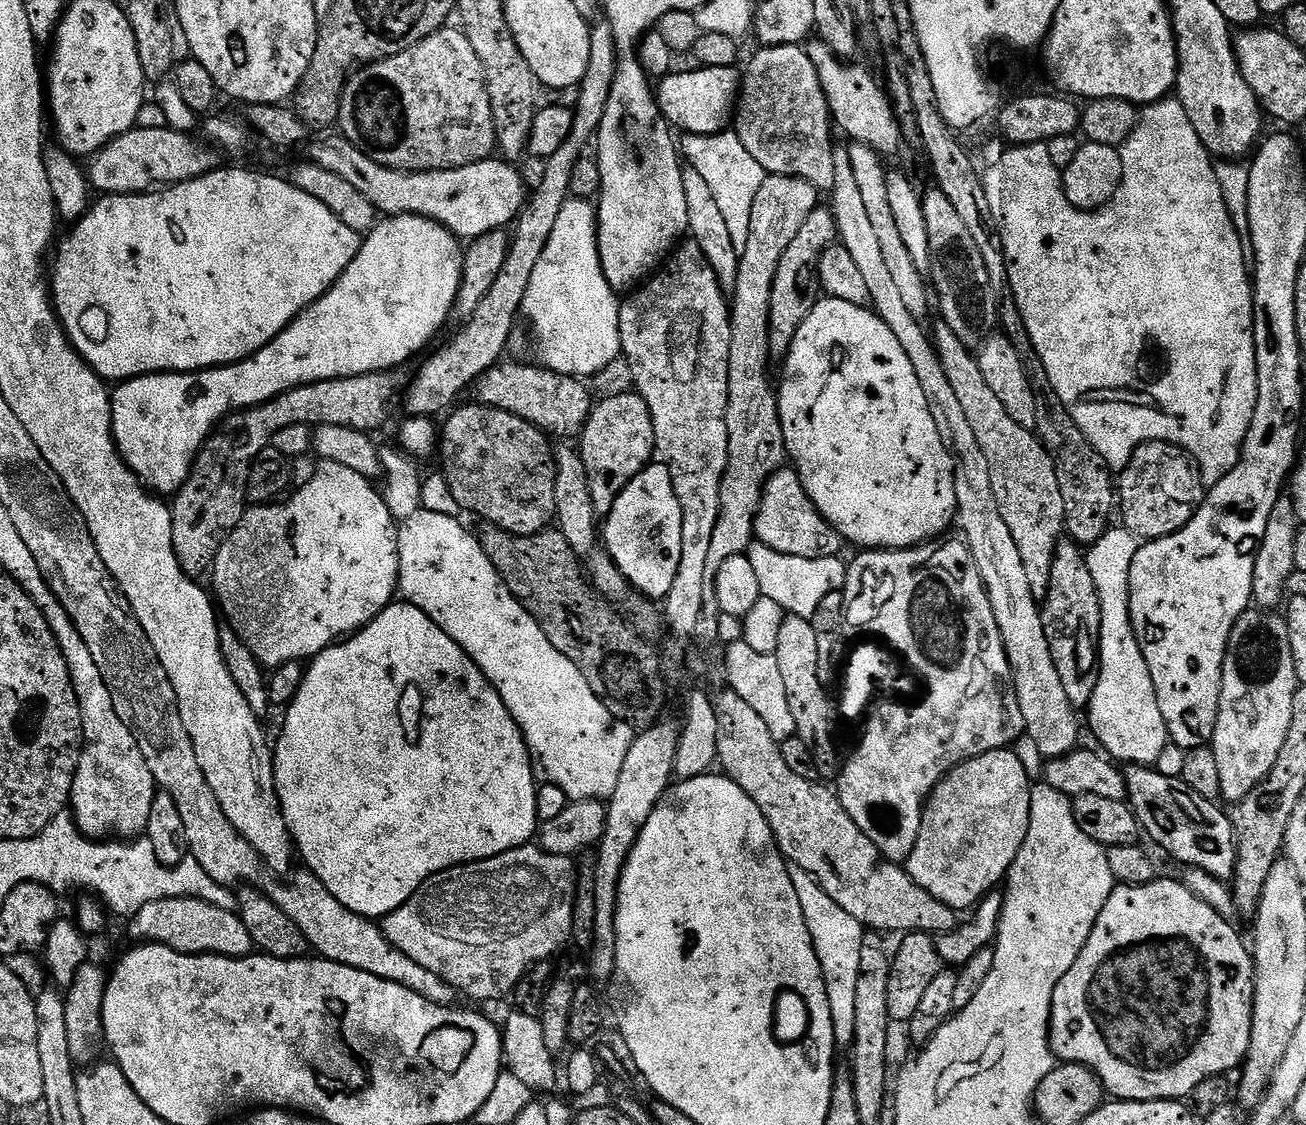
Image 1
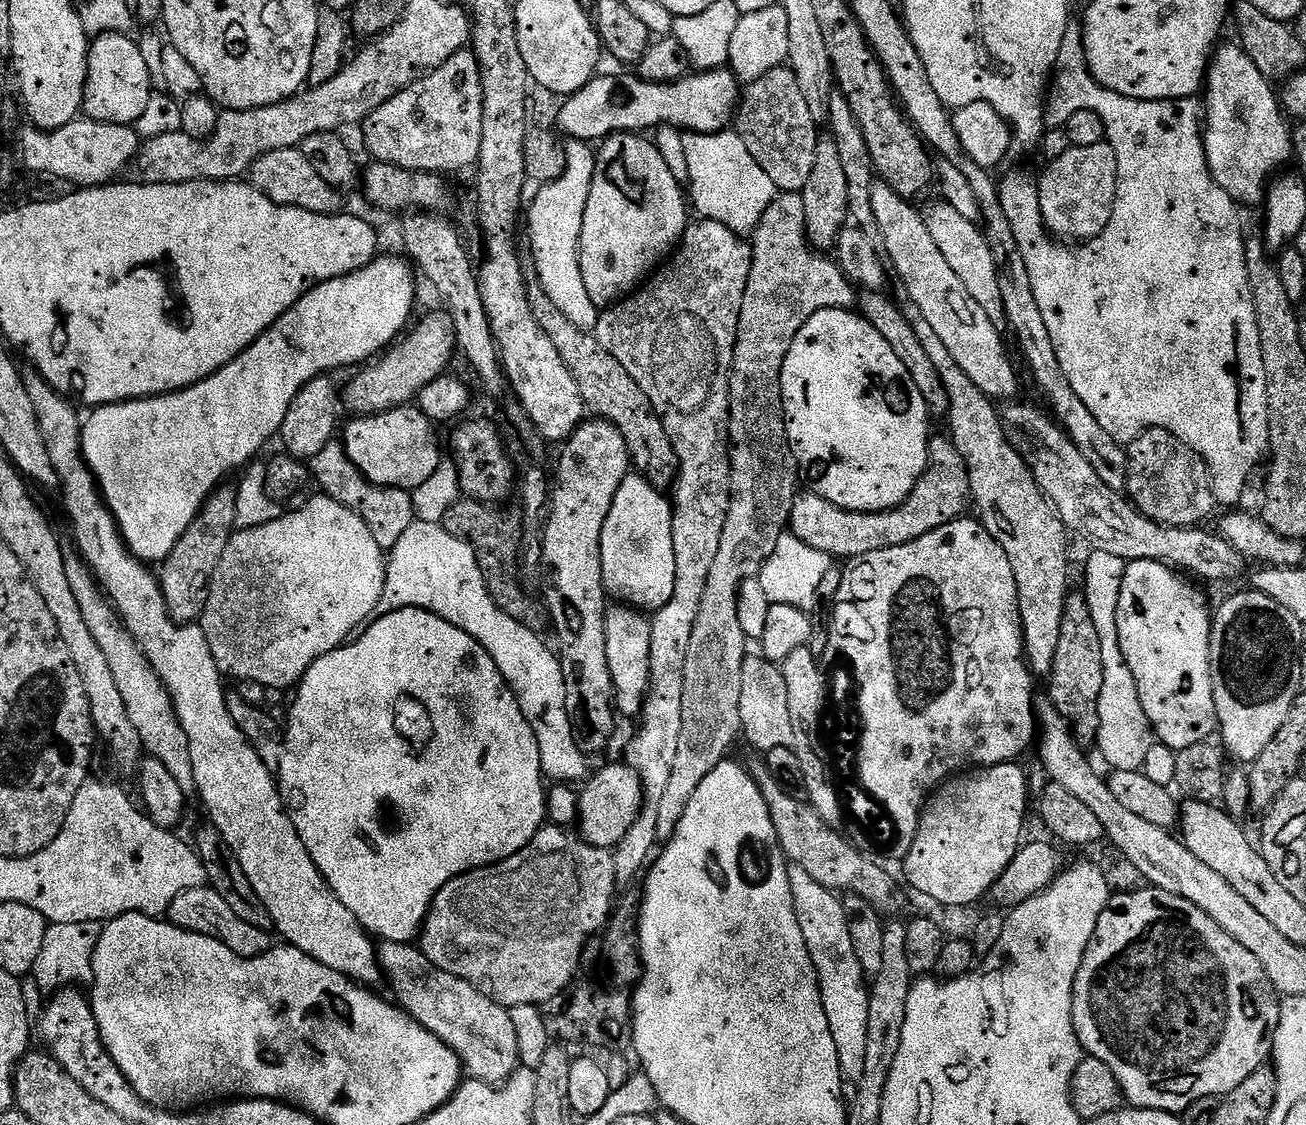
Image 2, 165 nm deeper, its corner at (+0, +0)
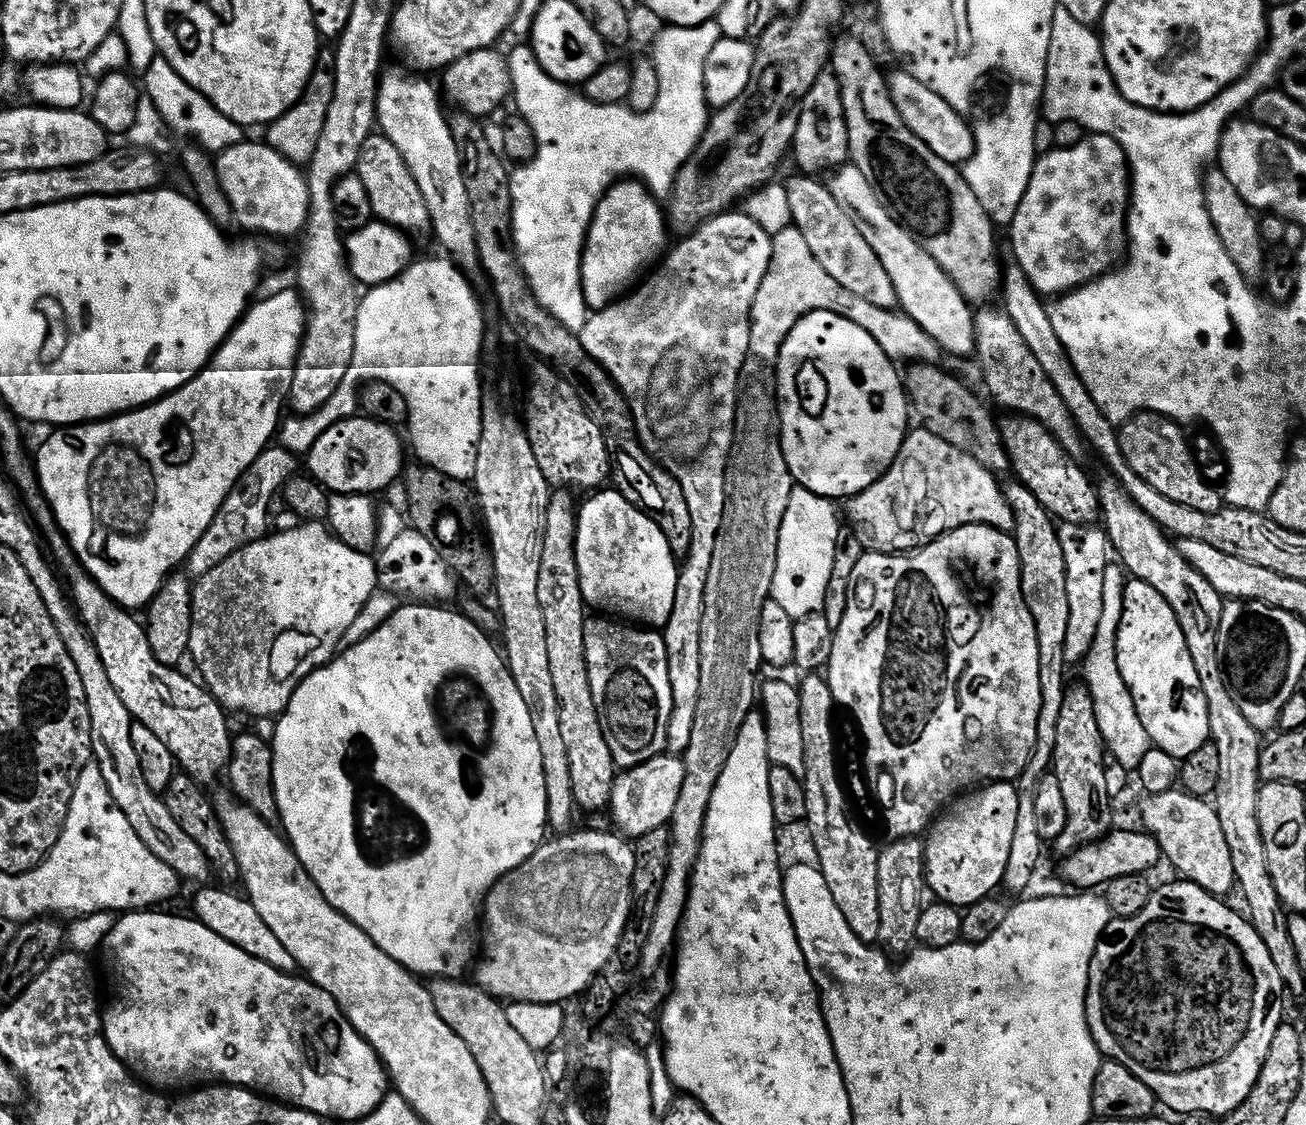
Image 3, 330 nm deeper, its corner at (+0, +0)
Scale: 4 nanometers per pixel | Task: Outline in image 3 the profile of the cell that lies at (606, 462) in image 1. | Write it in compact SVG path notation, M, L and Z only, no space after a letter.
M556 490L552 493L550 510L546 514L546 534L542 546L542 570L538 574L538 602L542 606L542 618L546 618L546 650L550 654L550 675L554 677L554 691L558 693L558 714L562 718L562 739L566 742L566 755L570 757L570 778L577 809L600 812L612 803L614 781L618 769L610 754L606 734L602 734L602 722L594 706L594 690L590 690L590 674L586 666L586 638L584 622L586 605L582 598L582 586L576 561L576 517L577 501L572 501L573 493Z

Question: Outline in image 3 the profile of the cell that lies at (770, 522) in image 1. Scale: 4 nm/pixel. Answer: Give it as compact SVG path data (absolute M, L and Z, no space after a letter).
M912 430L904 437L904 445L888 473L874 482L874 486L847 501L846 524L858 542L862 542L865 552L881 552L887 556L914 552L934 542L944 532L971 524L988 524L1000 532L1012 534L1016 530L1012 507L1004 497L1002 484L996 480L999 479L987 468L970 458L970 454L950 446L950 442L942 442L942 438L923 430Z

